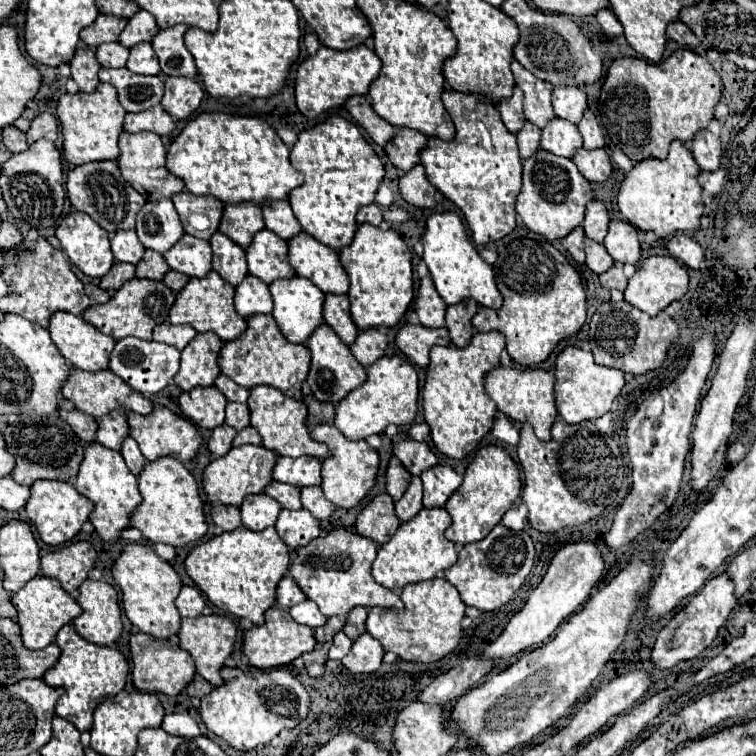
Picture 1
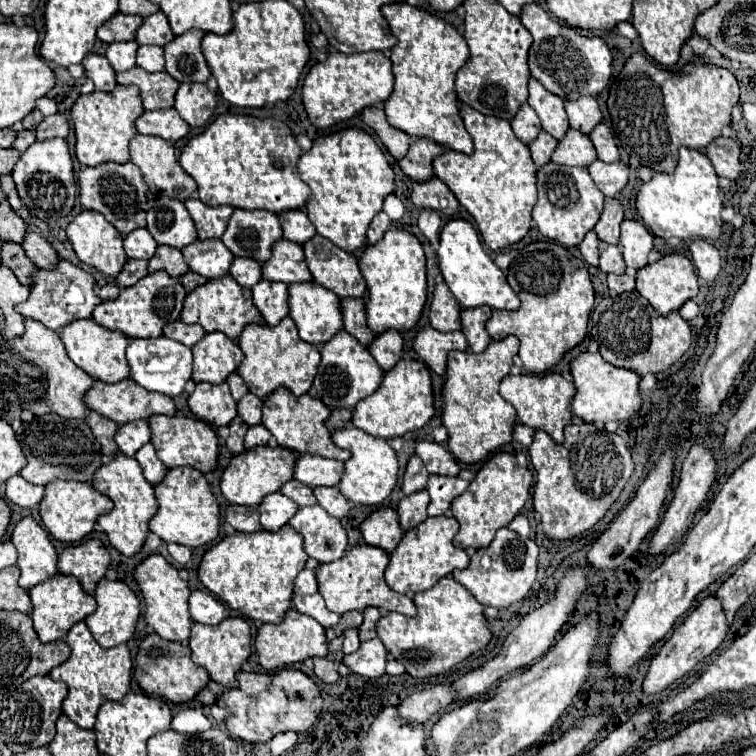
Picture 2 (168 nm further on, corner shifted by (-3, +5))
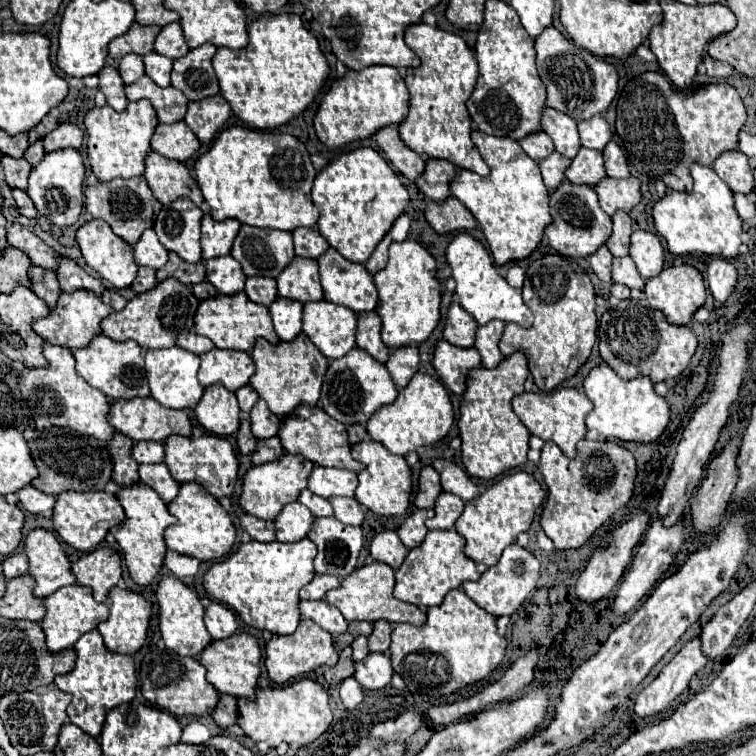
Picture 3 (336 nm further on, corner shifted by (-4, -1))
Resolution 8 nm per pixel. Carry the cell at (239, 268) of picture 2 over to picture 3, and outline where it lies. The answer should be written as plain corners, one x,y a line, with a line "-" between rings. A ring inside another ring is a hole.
252,276
246,280
246,288
244,292
248,294
250,300
262,304
262,306
270,306
270,302
274,302
274,298
278,298
278,288
276,288
276,280
272,278
262,278
262,276

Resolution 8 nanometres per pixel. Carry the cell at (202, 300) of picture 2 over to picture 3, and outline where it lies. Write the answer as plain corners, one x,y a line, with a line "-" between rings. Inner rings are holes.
238,292
234,296
220,294
216,298
202,300
194,316
194,328
200,336
210,338
216,348
226,348
226,350
250,352
258,338
266,338
268,342
274,342
274,344
280,342
278,334
274,334
274,326
270,322
268,308
252,302
244,292

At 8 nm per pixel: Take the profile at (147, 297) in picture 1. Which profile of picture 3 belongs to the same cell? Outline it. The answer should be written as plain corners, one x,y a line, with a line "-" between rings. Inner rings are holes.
166,278
164,282
156,284
156,288
138,294
132,298
124,310
112,312
108,318
102,320
102,334
112,340
136,340
144,350
154,348
172,348
176,346
176,338
182,332
190,332
194,328
194,314
200,300
192,294
192,288
180,284
176,278

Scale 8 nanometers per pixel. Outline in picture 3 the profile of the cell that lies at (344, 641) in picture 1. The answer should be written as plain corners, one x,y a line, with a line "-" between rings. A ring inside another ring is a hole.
358,636
354,642
352,642
352,650
354,650
354,662
362,662
362,658
366,658
366,654
370,654
368,650
368,638
366,636

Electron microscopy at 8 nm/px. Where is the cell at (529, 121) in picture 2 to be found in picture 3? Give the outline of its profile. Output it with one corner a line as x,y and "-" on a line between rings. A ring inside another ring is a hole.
544,132
530,134
528,138
520,140
520,146
524,148
524,152
526,152
534,162
542,162
544,158
548,158
548,156
554,152
554,144
552,144
550,136
546,136

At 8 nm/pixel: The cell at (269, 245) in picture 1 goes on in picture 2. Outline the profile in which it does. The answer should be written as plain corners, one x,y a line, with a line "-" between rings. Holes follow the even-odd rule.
285,238
277,240
277,244
273,244
273,256
263,264
263,278
285,284
311,280
303,248

